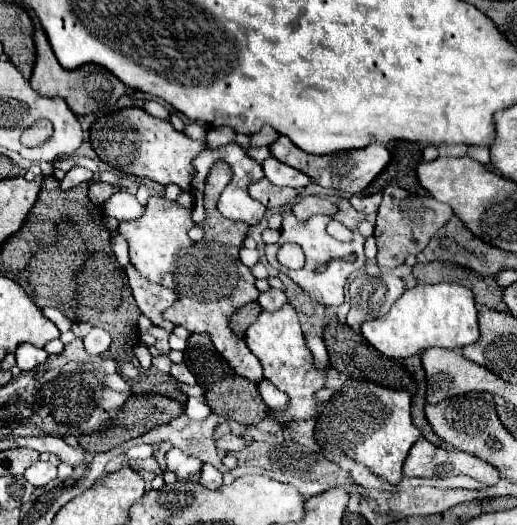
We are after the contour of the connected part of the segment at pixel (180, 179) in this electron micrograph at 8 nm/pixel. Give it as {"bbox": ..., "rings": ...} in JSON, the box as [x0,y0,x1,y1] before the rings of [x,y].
{"bbox":[90,108,206,190],"rings":[[[124,108],[116,114],[102,116],[90,130],[90,140],[102,162],[140,178],[150,178],[158,184],[176,184],[182,190],[192,188],[194,166],[192,160],[206,150],[204,140],[192,140],[184,132],[178,132],[168,120],[148,116],[142,108]]]}

